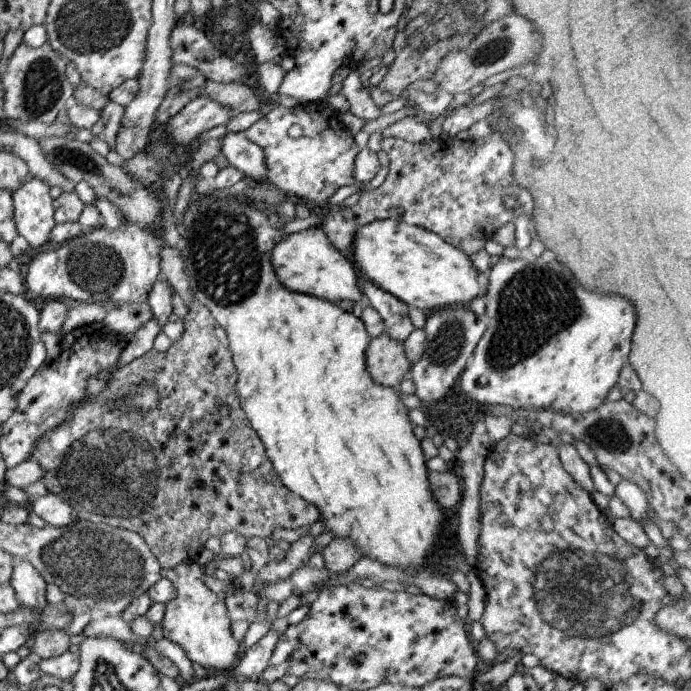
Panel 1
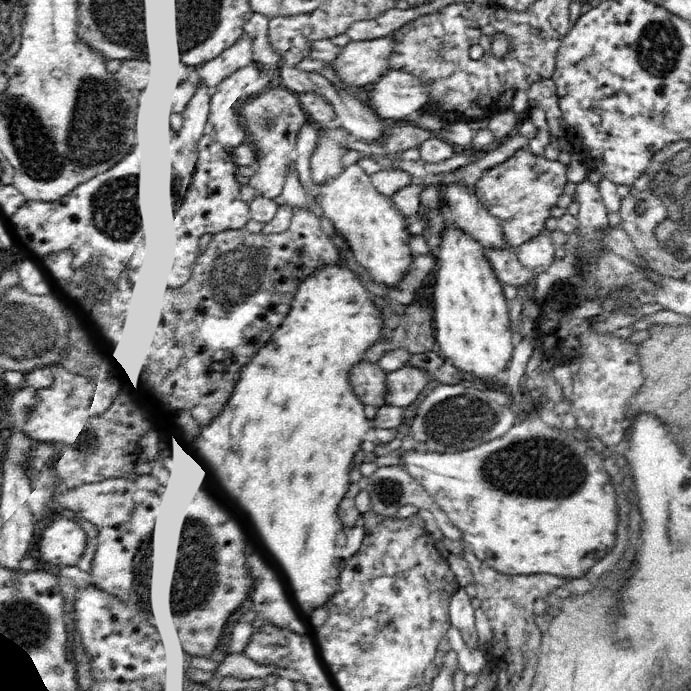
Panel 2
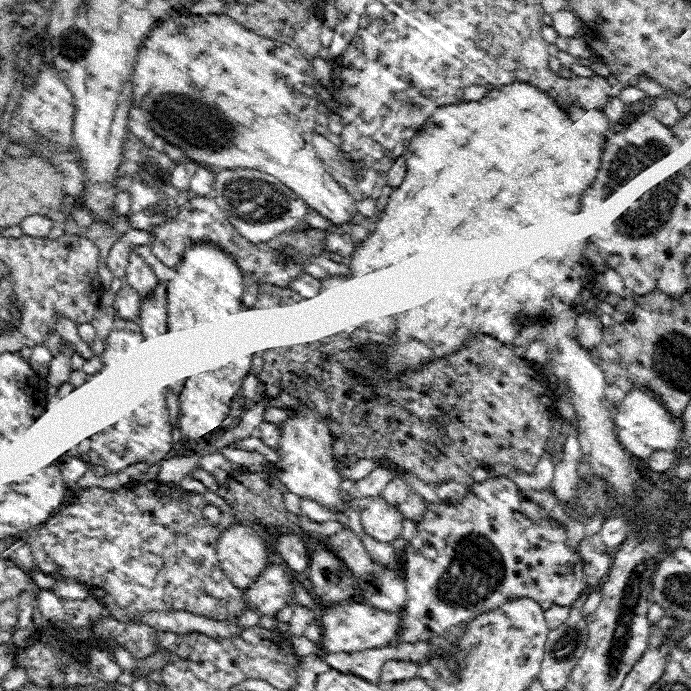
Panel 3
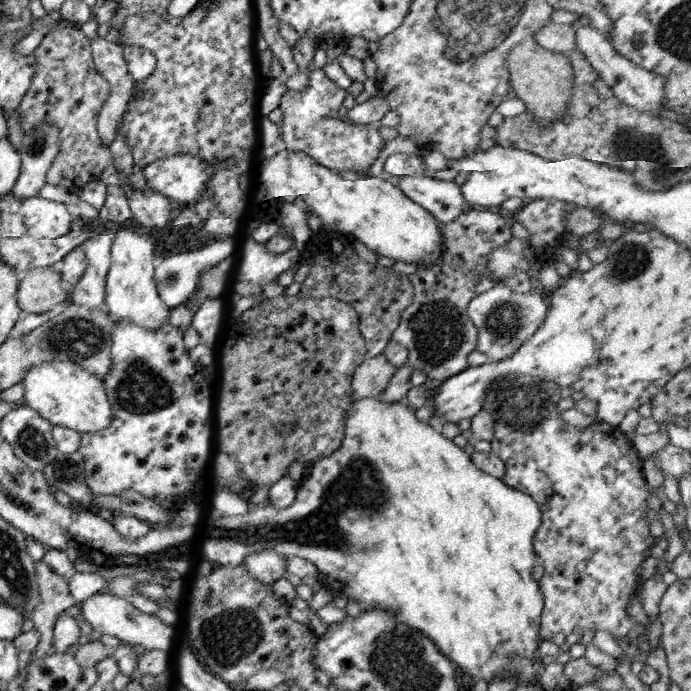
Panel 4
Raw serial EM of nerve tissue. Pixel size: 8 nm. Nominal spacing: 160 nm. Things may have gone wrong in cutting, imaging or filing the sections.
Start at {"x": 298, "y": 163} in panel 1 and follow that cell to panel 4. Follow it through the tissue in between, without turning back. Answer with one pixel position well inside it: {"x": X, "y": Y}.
{"x": 310, "y": 122}

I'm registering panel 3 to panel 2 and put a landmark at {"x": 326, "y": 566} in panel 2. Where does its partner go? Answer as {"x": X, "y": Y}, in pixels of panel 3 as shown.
{"x": 448, "y": 145}

